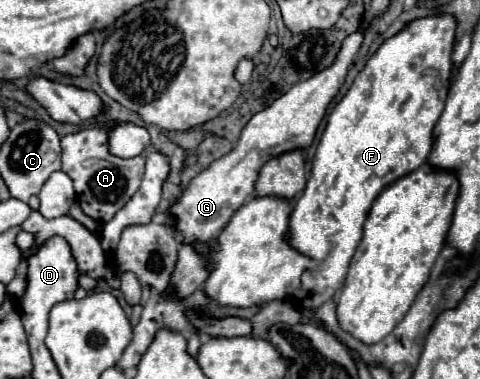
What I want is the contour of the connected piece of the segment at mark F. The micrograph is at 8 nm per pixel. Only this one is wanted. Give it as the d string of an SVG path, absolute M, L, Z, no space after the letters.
M423 17L411 21L401 33L387 39L377 53L367 61L365 69L355 77L347 95L335 105L327 119L325 133L317 145L311 163L311 173L303 195L295 201L289 217L287 243L305 257L317 261L315 269L301 275L301 287L295 291L295 307L301 313L311 313L327 303L343 285L355 247L363 235L363 221L377 195L395 179L419 169L433 145L433 127L443 111L447 87L451 79L451 53L455 45L455 17Z

